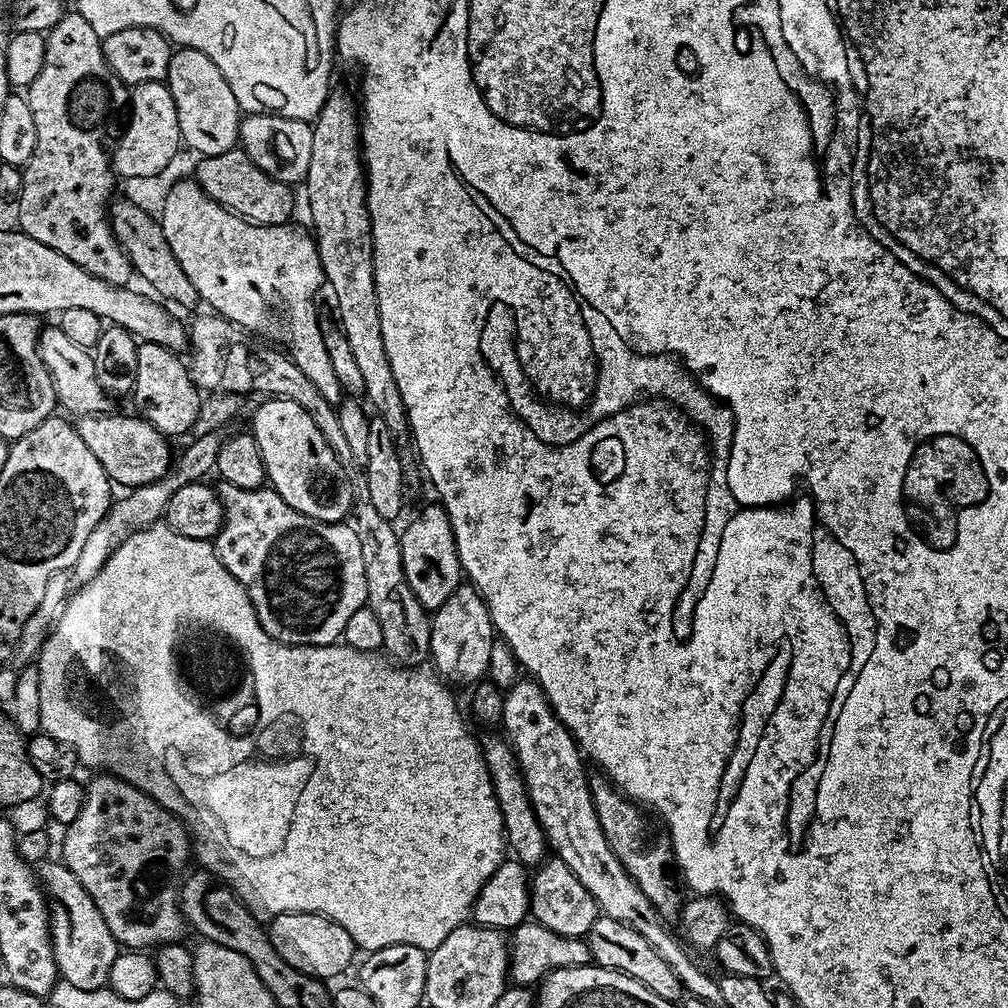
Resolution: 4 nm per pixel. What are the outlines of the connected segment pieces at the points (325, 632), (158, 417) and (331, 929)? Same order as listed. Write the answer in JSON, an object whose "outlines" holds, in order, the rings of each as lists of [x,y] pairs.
{"outlines":[[[[221,483],[218,488],[220,500],[224,503],[224,525],[220,527],[220,533],[214,538],[214,547],[218,554],[219,564],[226,566],[234,578],[246,590],[250,602],[256,611],[260,625],[265,635],[278,644],[334,644],[343,637],[346,630],[346,622],[354,615],[354,610],[365,607],[368,603],[368,587],[366,586],[366,566],[362,566],[362,546],[358,543],[358,534],[351,523],[341,522],[328,524],[324,520],[315,520],[290,506],[271,487],[239,488],[233,484]]],[[[141,343],[137,350],[138,364],[134,397],[140,403],[139,411],[143,419],[149,420],[152,425],[169,438],[175,438],[183,434],[191,433],[194,420],[199,416],[202,392],[192,383],[189,365],[179,360],[177,353],[170,348],[163,348],[157,344]]],[[[283,912],[271,917],[266,931],[274,950],[278,950],[280,957],[290,962],[294,970],[302,970],[302,974],[328,982],[331,981],[331,976],[346,971],[352,955],[358,952],[353,933],[351,936],[340,924],[343,923],[339,919],[319,916],[313,912]]]]}

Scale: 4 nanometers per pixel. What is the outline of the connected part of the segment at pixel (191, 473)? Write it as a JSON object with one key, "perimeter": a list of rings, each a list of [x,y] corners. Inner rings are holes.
{"perimeter":[[[215,432],[196,440],[193,439],[189,448],[181,456],[179,453],[174,467],[162,478],[149,484],[142,484],[139,488],[133,488],[128,497],[117,499],[109,507],[102,522],[98,522],[98,526],[94,526],[94,530],[90,530],[90,538],[86,538],[86,543],[82,545],[82,554],[78,554],[78,562],[74,562],[74,566],[70,570],[71,583],[79,586],[90,582],[90,578],[94,578],[94,574],[98,574],[98,570],[102,570],[102,566],[108,561],[110,554],[114,554],[117,546],[126,542],[126,538],[130,538],[135,532],[142,532],[145,528],[153,527],[159,521],[156,519],[159,516],[161,519],[167,513],[170,498],[174,498],[174,494],[178,494],[178,490],[182,490],[182,486],[203,481],[207,477],[204,475],[208,471],[210,473],[213,471],[221,443],[221,437]]]}

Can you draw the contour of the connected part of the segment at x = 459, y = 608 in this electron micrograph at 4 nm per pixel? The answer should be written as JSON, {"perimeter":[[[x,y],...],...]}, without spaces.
{"perimeter":[[[462,582],[450,594],[450,598],[430,616],[432,633],[430,634],[431,663],[436,663],[435,671],[445,681],[485,679],[490,666],[490,646],[494,639],[492,619],[480,591],[471,582]]]}

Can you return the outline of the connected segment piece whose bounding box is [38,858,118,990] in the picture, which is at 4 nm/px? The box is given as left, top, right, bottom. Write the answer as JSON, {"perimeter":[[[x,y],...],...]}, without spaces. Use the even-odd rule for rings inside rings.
{"perimeter":[[[49,858],[39,865],[38,878],[50,901],[50,931],[52,949],[56,959],[56,971],[70,986],[78,986],[78,990],[98,990],[108,982],[110,966],[114,966],[114,958],[118,954],[118,945],[114,934],[110,934],[110,926],[106,926],[106,918],[102,918],[102,910],[94,906],[94,898],[86,894],[82,882],[74,878],[74,874],[62,862],[54,862]]]}

